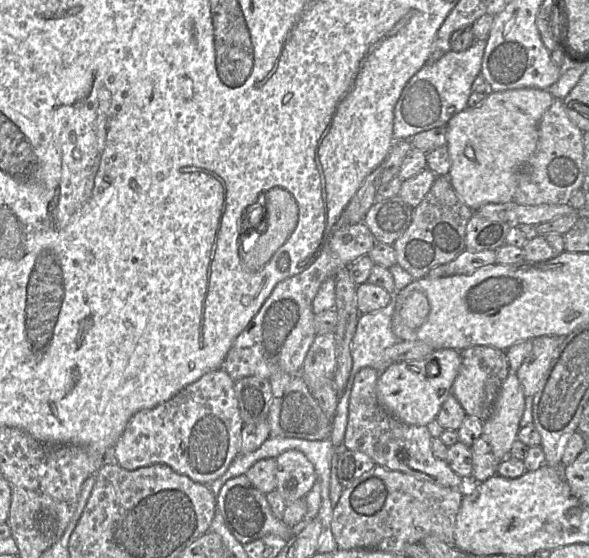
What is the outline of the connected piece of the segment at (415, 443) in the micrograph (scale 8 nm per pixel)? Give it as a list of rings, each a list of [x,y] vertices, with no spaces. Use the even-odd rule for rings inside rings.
[[[362,368],[354,378],[349,401],[348,423],[343,440],[347,450],[358,451],[369,456],[376,466],[388,470],[399,471],[411,475],[419,480],[428,481],[436,485],[453,489],[467,489],[468,482],[458,476],[445,460],[436,459],[432,453],[432,436],[426,426],[406,424],[388,413],[378,402],[376,385],[380,373],[373,368]]]

